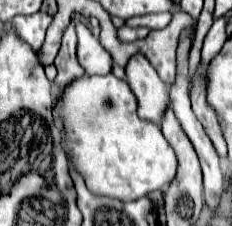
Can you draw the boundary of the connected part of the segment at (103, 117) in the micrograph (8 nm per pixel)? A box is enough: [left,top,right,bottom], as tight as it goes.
[55,73,177,201]

